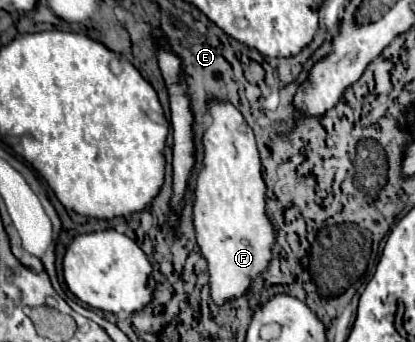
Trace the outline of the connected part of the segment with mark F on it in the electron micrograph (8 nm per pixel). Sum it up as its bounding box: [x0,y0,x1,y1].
[193,101,275,305]

